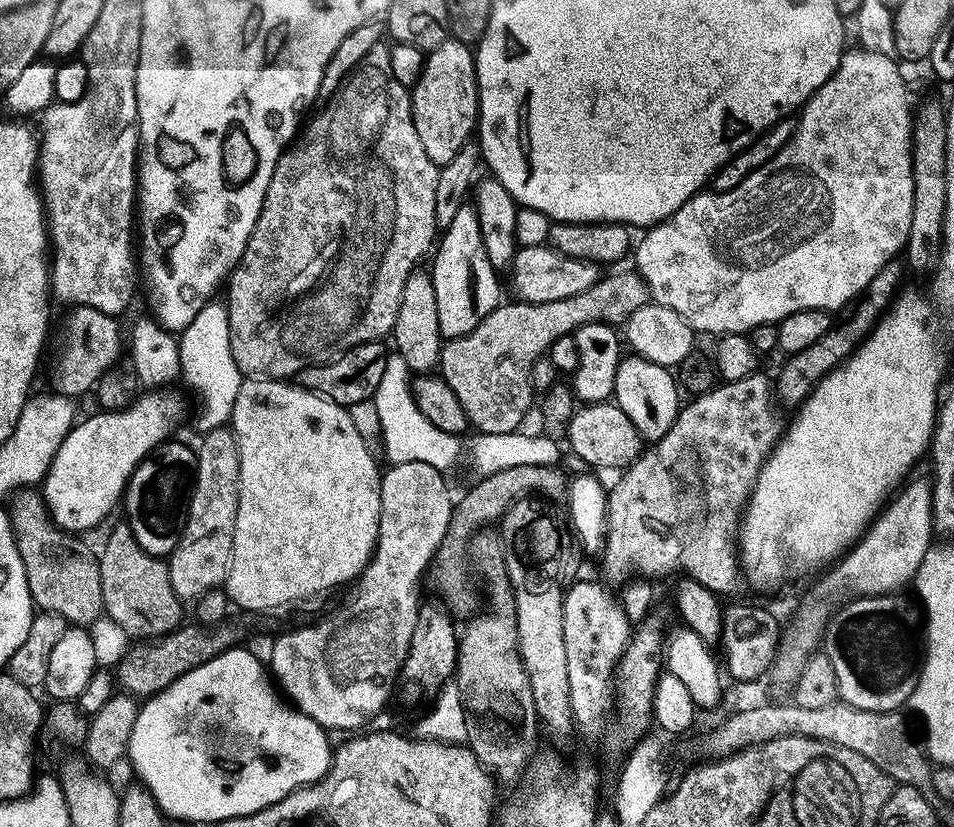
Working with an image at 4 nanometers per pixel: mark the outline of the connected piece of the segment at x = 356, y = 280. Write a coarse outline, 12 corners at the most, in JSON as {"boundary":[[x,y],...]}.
{"boundary":[[381,42],[226,281],[245,377],[383,341],[441,169]]}

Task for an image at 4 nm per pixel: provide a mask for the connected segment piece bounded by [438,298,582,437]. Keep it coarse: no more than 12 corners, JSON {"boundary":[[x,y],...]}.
{"boundary":[[577,298],[501,302],[443,341],[439,375],[468,423],[507,437],[532,367],[575,333]]}

